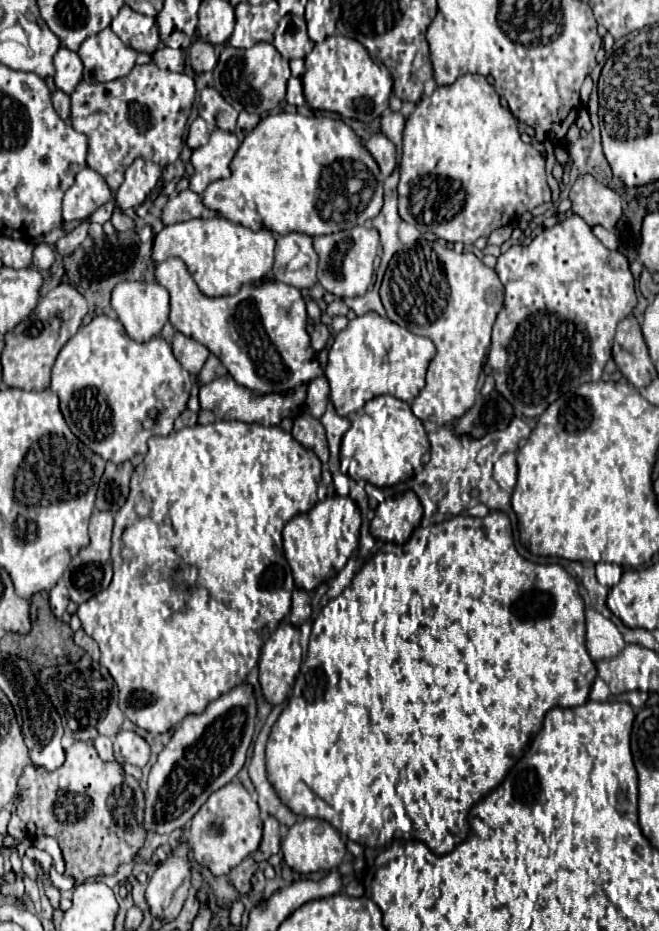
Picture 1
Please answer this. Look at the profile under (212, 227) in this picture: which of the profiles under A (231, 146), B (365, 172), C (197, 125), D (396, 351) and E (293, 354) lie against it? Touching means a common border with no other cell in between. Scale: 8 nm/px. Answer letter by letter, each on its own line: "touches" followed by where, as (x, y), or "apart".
A: apart
B: touches (247, 226)
C: apart
D: apart
E: touches (195, 281)

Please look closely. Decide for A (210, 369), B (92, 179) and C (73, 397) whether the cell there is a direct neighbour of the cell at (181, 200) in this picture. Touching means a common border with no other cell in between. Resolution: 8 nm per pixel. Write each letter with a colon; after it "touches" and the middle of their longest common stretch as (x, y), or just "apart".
A: apart
B: apart
C: apart

